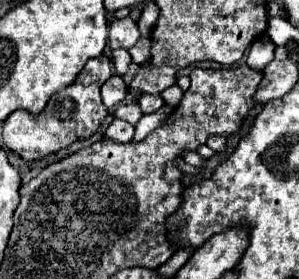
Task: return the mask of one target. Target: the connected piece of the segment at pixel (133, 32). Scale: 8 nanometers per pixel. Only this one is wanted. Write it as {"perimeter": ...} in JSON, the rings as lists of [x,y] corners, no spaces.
{"perimeter":[[[131,17],[125,19],[113,19],[113,23],[109,25],[109,47],[111,49],[129,49],[137,43],[137,39],[141,37],[137,23]]]}

